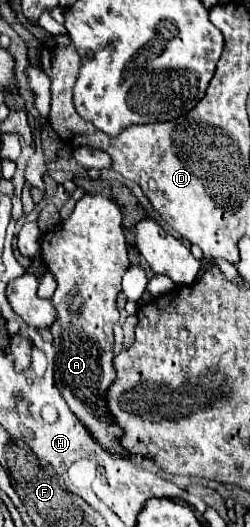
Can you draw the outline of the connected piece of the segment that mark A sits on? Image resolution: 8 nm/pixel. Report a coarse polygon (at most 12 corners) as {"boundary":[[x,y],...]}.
{"boundary":[[83,195],[43,235],[57,281],[55,385],[105,451],[131,453],[107,409],[121,209]]}

